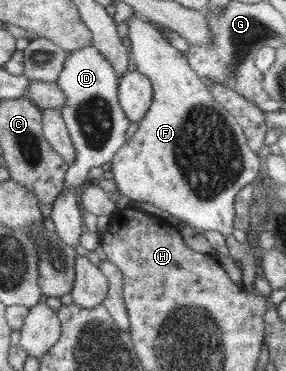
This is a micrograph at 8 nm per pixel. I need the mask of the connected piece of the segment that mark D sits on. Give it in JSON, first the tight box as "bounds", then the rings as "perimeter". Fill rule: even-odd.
{"bounds":[55,46,131,191],"perimeter":[[[93,46],[67,53],[62,72],[55,82],[65,93],[66,103],[58,110],[65,121],[77,156],[67,169],[62,191],[85,186],[90,182],[90,169],[107,168],[116,152],[127,142],[126,130],[131,121],[119,104],[119,80],[112,65]]]}

